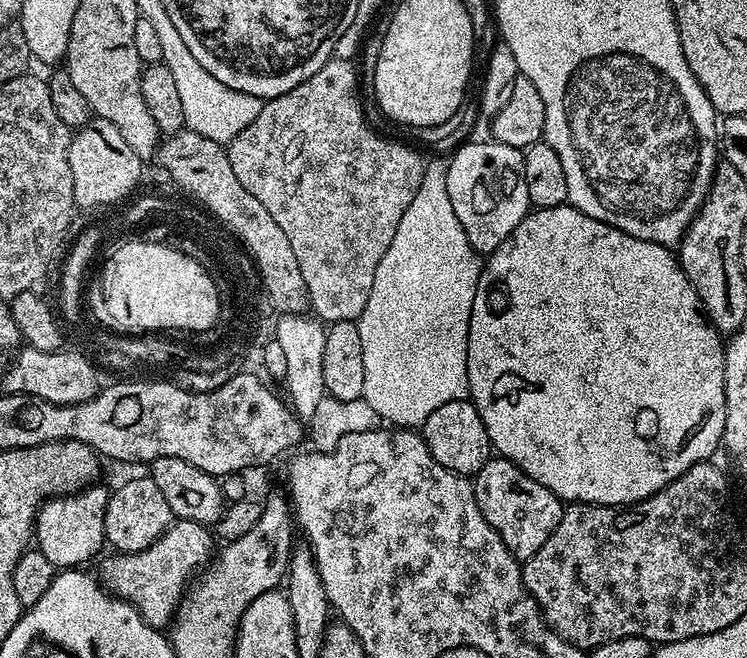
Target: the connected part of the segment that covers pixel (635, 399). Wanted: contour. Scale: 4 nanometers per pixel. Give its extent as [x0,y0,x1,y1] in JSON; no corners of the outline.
[468,203,726,506]

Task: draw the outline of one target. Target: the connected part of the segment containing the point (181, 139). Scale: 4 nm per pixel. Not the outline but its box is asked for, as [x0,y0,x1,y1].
[158,130,309,314]

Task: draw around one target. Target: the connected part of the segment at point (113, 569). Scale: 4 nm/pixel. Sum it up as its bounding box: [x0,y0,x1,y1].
[98,519,213,629]

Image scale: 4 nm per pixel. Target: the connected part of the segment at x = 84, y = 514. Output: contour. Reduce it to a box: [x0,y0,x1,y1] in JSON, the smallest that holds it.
[34,482,109,570]

